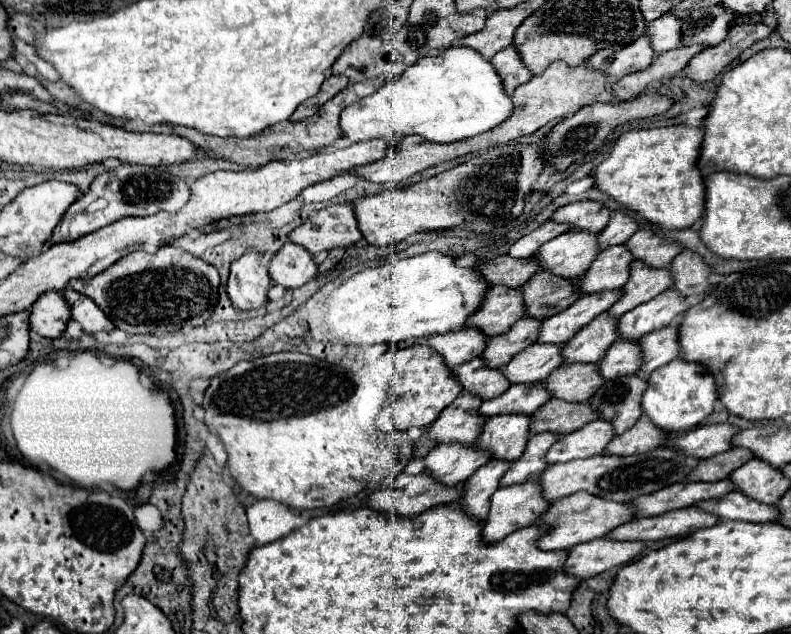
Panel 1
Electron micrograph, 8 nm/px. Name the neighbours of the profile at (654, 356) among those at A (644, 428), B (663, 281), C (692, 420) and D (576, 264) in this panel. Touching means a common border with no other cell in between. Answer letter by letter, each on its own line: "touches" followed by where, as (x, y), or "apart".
A: apart
B: apart
C: touches (664, 364)
D: apart

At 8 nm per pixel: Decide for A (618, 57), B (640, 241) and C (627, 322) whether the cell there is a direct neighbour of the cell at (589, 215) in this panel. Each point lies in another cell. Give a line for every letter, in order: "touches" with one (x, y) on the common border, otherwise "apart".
A: apart
B: apart
C: apart

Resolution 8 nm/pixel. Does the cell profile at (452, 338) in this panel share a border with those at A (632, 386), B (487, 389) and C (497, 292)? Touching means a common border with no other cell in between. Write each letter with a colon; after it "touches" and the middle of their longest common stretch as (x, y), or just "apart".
A: apart
B: touches (465, 361)
C: touches (478, 331)

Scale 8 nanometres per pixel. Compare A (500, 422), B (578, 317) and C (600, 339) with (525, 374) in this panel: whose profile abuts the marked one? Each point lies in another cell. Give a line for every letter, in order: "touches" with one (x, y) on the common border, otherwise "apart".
A: apart
B: touches (548, 343)
C: touches (561, 354)

